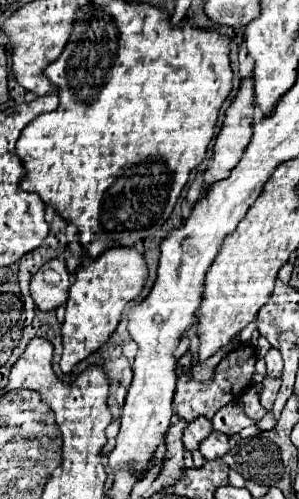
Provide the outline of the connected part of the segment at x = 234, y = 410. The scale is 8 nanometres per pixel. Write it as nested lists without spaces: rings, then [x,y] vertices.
[[[233,401],[231,405],[225,405],[223,409],[219,409],[219,413],[215,413],[211,423],[213,423],[213,431],[225,433],[225,435],[235,435],[243,427],[253,425],[253,421],[245,417],[241,401]]]

